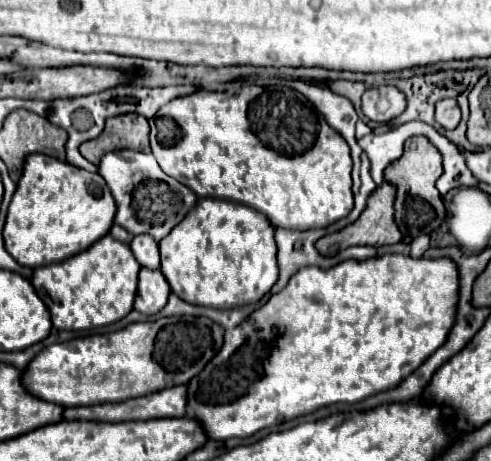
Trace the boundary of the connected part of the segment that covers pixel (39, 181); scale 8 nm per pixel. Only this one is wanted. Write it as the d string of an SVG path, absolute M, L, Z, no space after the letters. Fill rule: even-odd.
M45 154L25 160L23 176L13 194L3 240L7 252L23 266L39 268L83 252L113 226L115 200L99 174L91 174Z

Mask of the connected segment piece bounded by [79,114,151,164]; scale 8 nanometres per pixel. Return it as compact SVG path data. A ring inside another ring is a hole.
M123 114L109 118L105 130L99 138L81 144L81 154L91 162L99 164L99 160L113 150L139 150L151 152L149 148L149 122L139 114Z

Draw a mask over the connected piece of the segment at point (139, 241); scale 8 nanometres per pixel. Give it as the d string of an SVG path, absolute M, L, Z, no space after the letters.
M137 234L129 246L143 268L153 268L153 270L159 268L159 248L149 234Z

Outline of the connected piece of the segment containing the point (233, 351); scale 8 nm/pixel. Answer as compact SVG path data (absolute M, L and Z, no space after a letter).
M387 254L381 258L371 258L365 262L357 260L345 260L329 270L321 270L317 266L307 266L289 280L289 284L279 292L269 298L265 306L255 310L247 320L243 320L239 326L231 328L225 332L225 344L221 352L209 360L209 364L187 384L187 412L199 420L205 436L209 440L227 440L227 438L247 438L255 434L257 430L263 430L267 426L277 424L281 418L291 420L309 412L315 412L317 408L329 406L329 404L355 404L361 400L367 400L369 396L375 396L377 392L385 392L389 388L395 388L403 378L407 378L423 360L427 360L445 340L449 334L449 328L453 326L455 320L455 308L457 308L457 284L459 274L457 266L453 260L415 260L411 256L401 256L401 254Z

